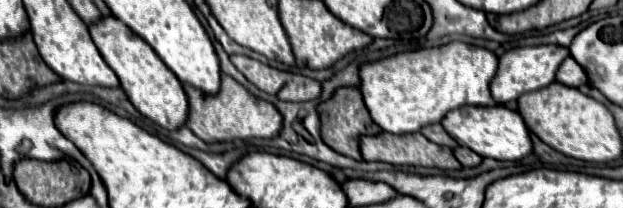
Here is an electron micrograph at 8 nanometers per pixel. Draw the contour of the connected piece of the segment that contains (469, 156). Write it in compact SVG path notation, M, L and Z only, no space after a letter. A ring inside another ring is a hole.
M458 146L458 148L454 150L454 156L456 156L456 158L458 158L458 162L460 162L462 166L466 166L466 168L478 166L478 164L482 162L482 156L478 156L476 152L472 152L472 150L464 148L464 146Z

